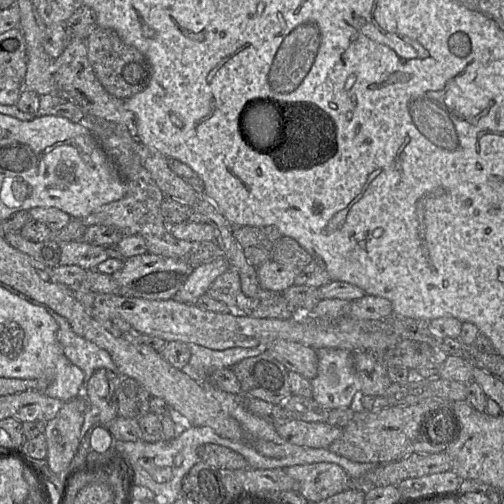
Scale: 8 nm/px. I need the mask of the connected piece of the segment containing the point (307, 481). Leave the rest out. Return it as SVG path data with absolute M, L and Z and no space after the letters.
M313 463L284 468L297 482L297 491L309 502L320 502L350 488L350 477L334 463Z

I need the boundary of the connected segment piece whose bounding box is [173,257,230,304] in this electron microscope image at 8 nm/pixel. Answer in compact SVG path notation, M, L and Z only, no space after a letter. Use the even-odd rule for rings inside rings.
M226 257L203 264L192 271L173 299L185 304L194 304L204 295L213 281L230 268Z

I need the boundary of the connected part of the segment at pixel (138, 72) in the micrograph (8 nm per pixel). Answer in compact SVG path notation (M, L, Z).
M97 27L86 39L88 60L105 88L114 97L125 100L142 92L152 78L149 60L136 48L125 44L115 31Z

